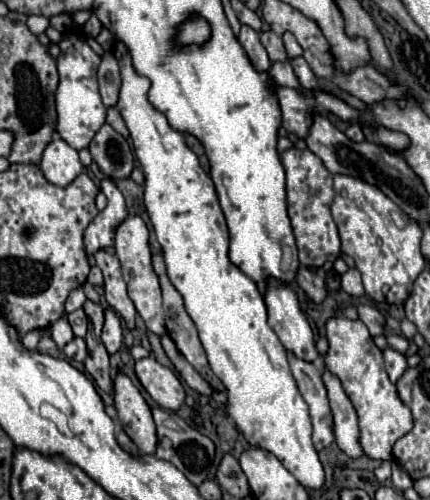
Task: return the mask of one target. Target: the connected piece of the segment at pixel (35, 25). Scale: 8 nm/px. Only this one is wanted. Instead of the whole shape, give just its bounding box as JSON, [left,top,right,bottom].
[27,16,49,34]

